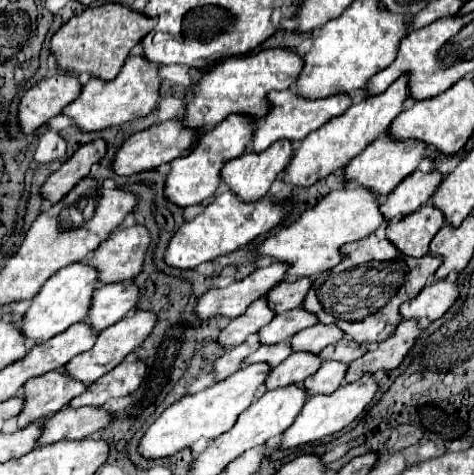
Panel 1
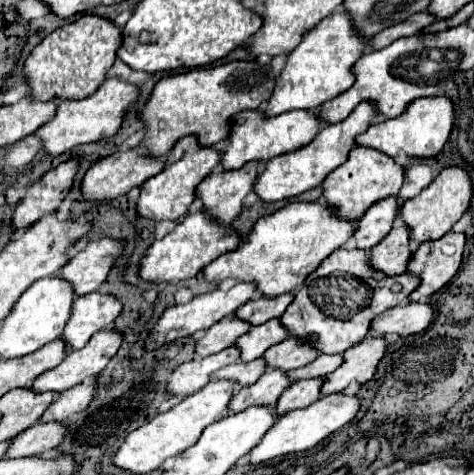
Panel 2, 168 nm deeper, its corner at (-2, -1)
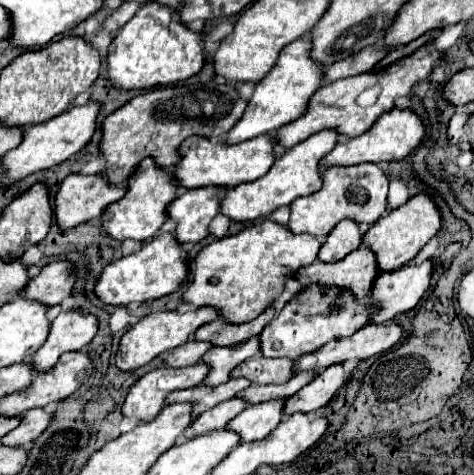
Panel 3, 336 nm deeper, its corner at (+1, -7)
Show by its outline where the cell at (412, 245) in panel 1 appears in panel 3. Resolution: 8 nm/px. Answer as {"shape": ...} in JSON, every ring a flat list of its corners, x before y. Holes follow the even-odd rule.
{"shape":[[361,246,335,264,315,262,299,272,297,278,303,282,323,280,325,284,343,284,345,288,351,288,355,296,369,296,379,274,377,256,369,246]]}

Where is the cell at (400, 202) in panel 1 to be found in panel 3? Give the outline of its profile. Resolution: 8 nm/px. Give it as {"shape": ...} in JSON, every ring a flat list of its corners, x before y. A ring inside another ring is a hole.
{"shape":[[341,220,333,228,331,236,327,236,327,240,323,242,323,248,319,250,319,260,321,262,339,262,349,252,359,248,361,242,363,242,361,224,357,224,355,220]]}

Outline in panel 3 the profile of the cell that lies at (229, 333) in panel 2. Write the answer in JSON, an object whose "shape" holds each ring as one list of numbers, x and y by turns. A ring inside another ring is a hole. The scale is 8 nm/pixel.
{"shape":[[187,340,187,344,181,344,177,346,167,358,167,366,171,368,183,368,183,366,191,366,191,364,197,364,201,360,201,356,211,350,213,346,207,344,207,342,199,342,199,340]]}

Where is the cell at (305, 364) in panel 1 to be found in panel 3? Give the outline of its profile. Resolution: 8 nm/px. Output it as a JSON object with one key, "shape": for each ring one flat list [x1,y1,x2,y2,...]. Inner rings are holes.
{"shape":[[231,398,227,402,221,402,217,404,215,408,203,412,195,424,191,428,187,428,187,432,183,434,183,438,195,438,195,436,201,436,201,434,207,434,211,430,219,430,219,428,225,428,237,414,241,414,245,408,249,408,251,404,243,398]]}

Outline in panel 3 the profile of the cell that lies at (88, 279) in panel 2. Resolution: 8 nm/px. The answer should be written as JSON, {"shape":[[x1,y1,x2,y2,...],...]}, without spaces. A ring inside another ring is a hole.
{"shape":[[59,260,51,262,37,276,33,276,33,280,25,288,25,294,27,298,55,306,73,294,75,282,77,276,73,274,73,262]]}

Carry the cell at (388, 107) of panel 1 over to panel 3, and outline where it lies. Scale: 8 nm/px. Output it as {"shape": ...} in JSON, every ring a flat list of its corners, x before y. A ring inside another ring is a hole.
{"shape":[[329,128,329,130,321,130,321,132,313,134,305,142,287,150,279,160,275,160,275,164,263,178,229,188,227,196,223,198,223,214,227,214,229,218,233,218,237,222,257,220,261,216,271,214,273,210,277,210,281,206,291,204,299,196,309,196,309,194,317,192,323,184,321,160,335,148,337,142,339,142,339,132,335,128]]}

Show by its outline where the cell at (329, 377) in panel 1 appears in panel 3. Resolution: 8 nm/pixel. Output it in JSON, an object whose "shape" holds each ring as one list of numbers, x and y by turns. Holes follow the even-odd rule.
{"shape":[[277,398,277,400,253,404,251,408,247,408,247,412,239,414,237,420,231,420,227,428,239,432,243,436,243,442,261,440,269,436,269,432,277,428,277,424,283,420,285,402,287,398]]}

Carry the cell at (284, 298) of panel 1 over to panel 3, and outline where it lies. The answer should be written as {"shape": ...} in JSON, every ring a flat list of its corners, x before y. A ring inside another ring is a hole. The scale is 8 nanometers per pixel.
{"shape":[[267,308,261,312,255,320,243,322,243,324,229,324,227,320,213,320,205,326,201,326,195,332,195,340,211,342,213,346,227,346,227,344,239,344,243,340,249,340,251,336,257,336,275,316,275,308]]}

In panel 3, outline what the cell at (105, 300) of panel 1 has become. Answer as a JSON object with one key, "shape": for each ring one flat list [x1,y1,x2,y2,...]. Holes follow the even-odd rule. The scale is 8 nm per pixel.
{"shape":[[81,310,61,312,51,324,51,332,43,348,39,348,39,352,33,356,35,370,45,372,59,360,61,354,81,350,93,340,97,330,99,320,93,314,85,314]]}

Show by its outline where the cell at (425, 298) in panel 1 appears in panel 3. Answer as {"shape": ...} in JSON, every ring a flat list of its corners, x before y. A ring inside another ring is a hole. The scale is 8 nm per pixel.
{"shape":[[383,322,383,324,367,324,355,336,343,338,343,340,331,340,331,344,325,344,317,356,317,370,331,366,335,362,347,362,347,360,365,360,375,354,387,352,403,338,403,326,395,322]]}

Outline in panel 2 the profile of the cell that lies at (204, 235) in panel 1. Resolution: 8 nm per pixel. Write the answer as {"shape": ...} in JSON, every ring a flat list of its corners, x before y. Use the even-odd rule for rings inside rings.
{"shape":[[196,212,196,214,184,216,182,222,178,222,170,234,166,234,162,240,154,240,148,246,146,254,140,260,138,276,144,282,176,284,180,280,194,278,204,266,208,266,218,256,234,250,238,244,240,244,240,238,228,226,216,224,204,212]]}

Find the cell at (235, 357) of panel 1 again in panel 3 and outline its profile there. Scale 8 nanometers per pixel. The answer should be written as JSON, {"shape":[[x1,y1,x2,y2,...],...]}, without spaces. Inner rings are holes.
{"shape":[[203,362,187,368,157,368,131,386,123,414,149,422,165,408,165,400,171,392,201,384,209,372,211,366]]}

